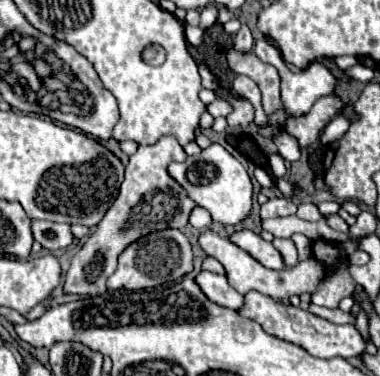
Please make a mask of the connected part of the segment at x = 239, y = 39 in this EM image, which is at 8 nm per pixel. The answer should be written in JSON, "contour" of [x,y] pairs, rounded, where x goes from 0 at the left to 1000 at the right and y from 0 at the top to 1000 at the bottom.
{"contour":[[[637,66],[632,72],[632,82],[616,98],[616,120],[621,120],[621,130],[653,130],[653,136],[663,136],[668,104],[663,104],[663,88],[658,88],[653,66]]]}

